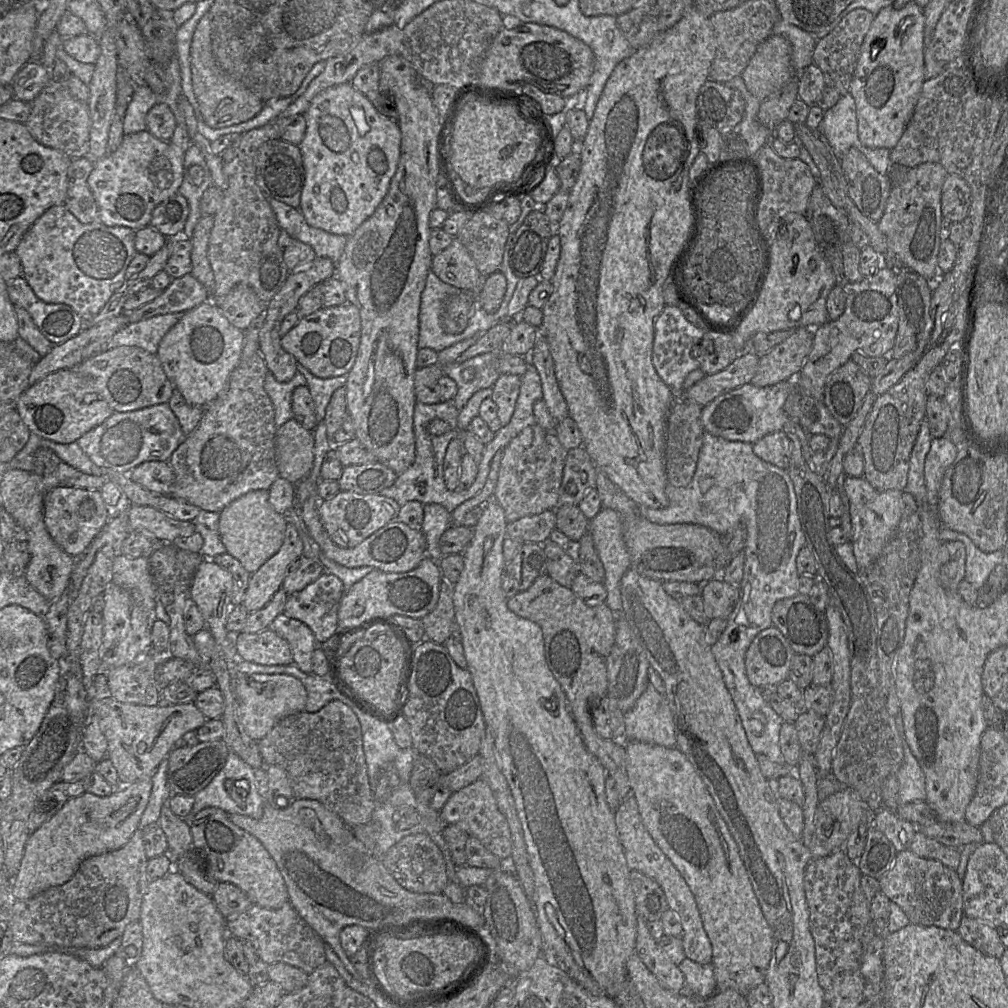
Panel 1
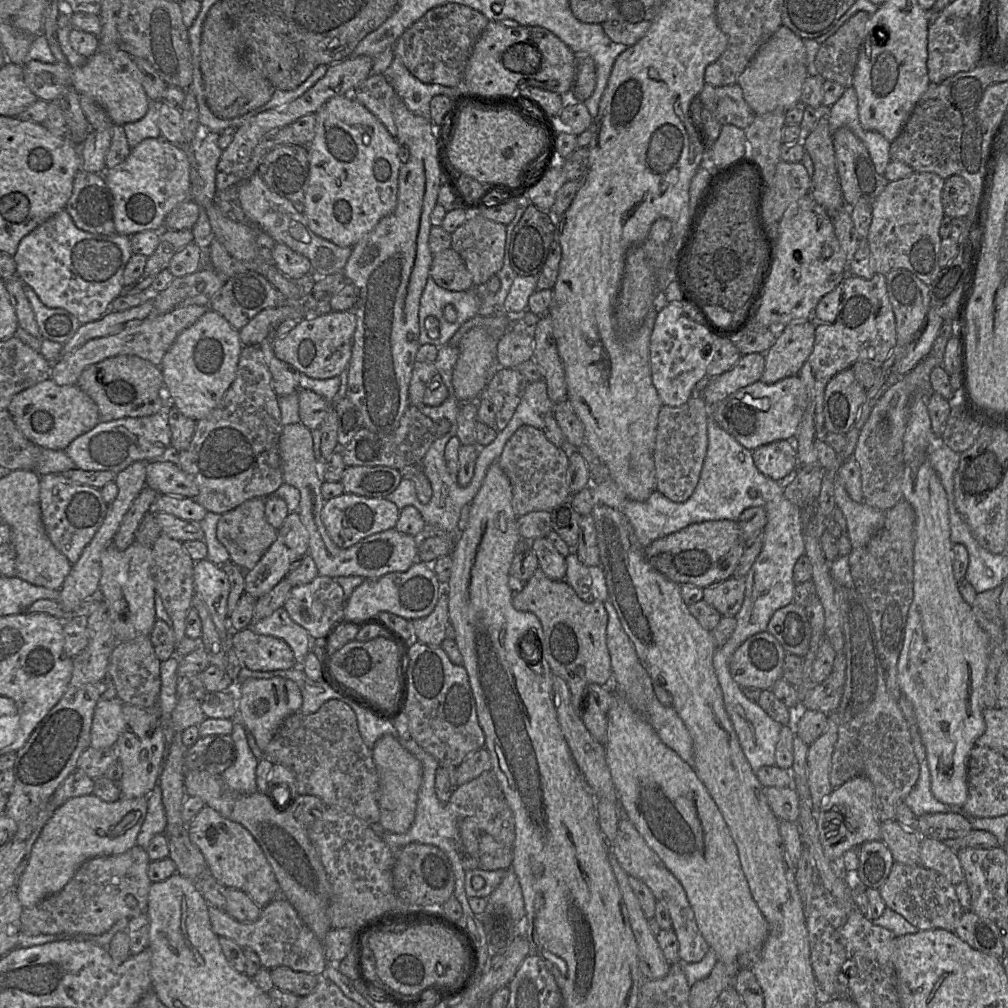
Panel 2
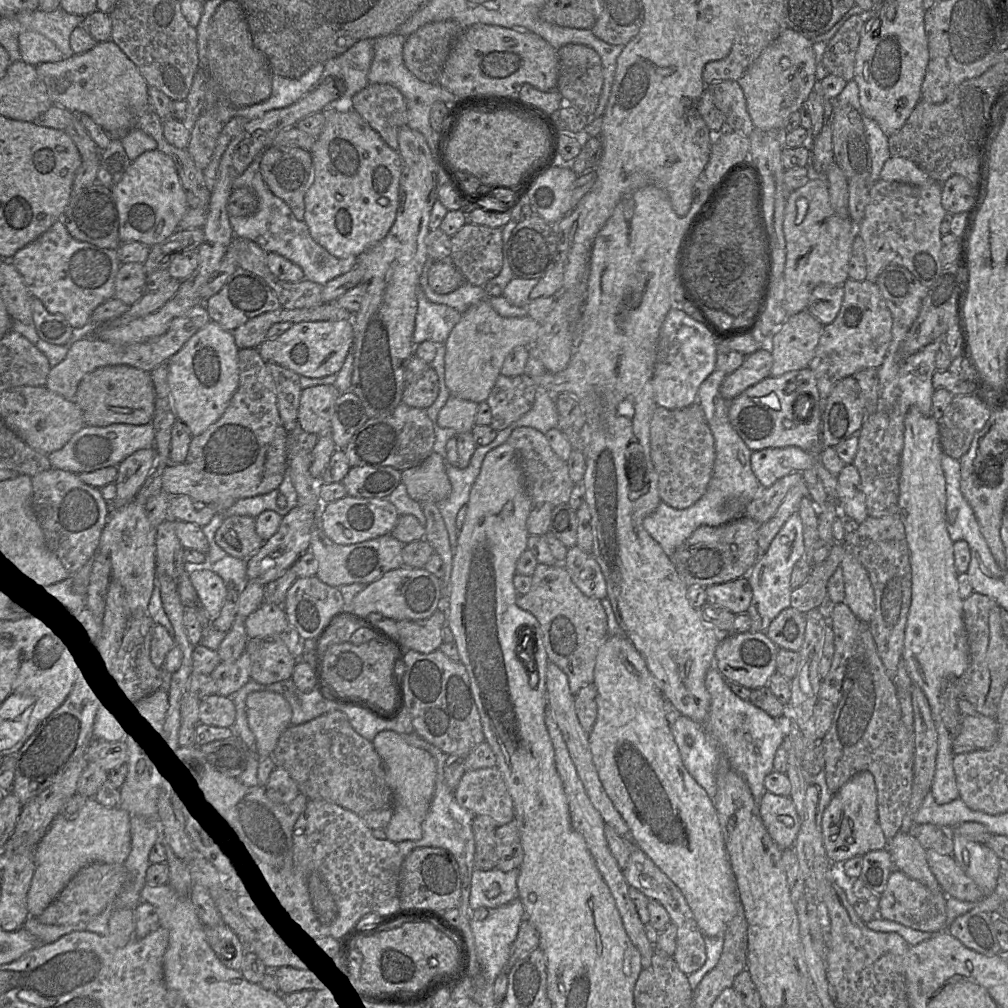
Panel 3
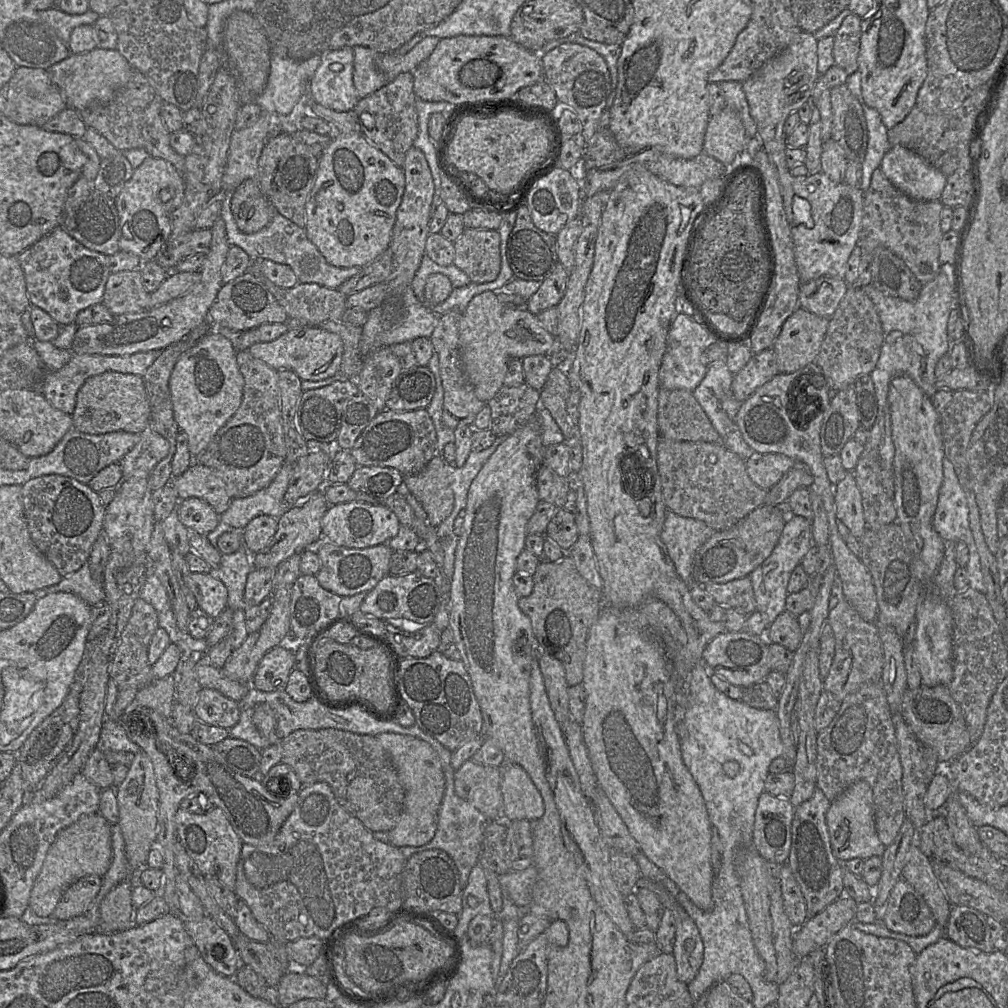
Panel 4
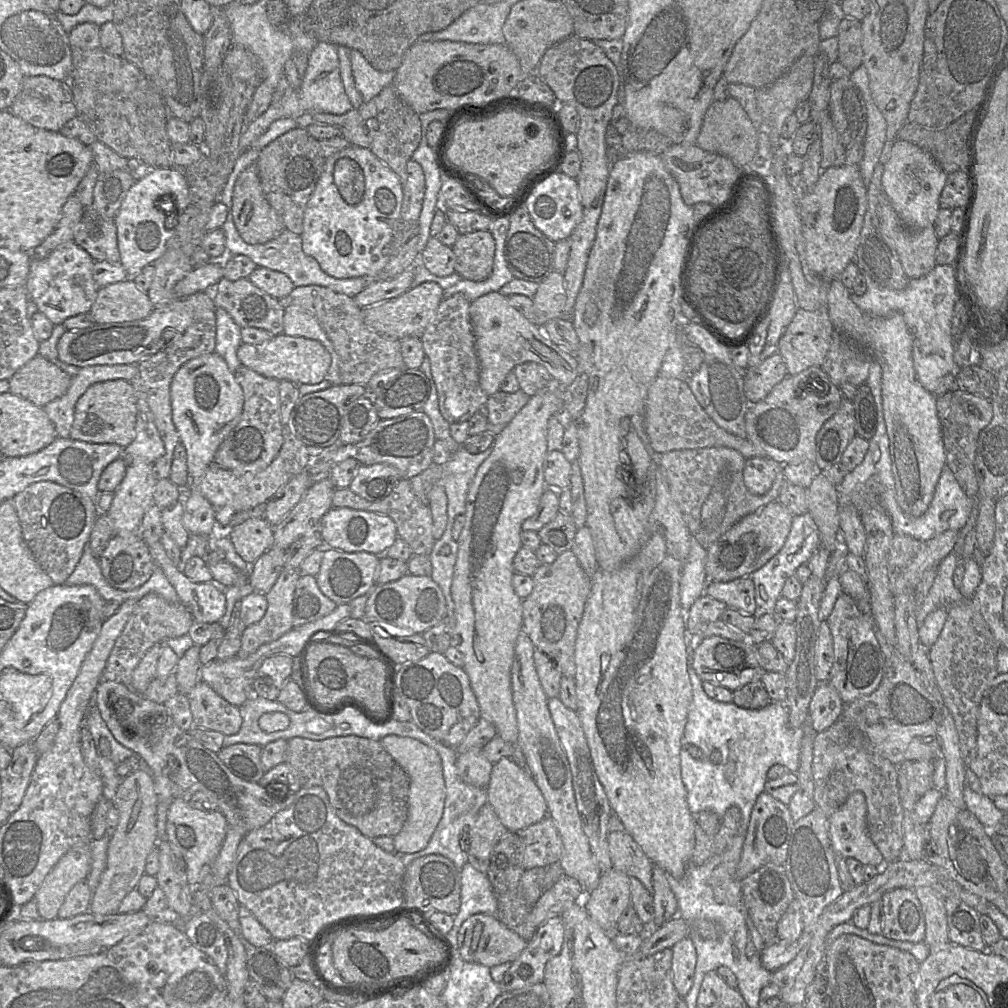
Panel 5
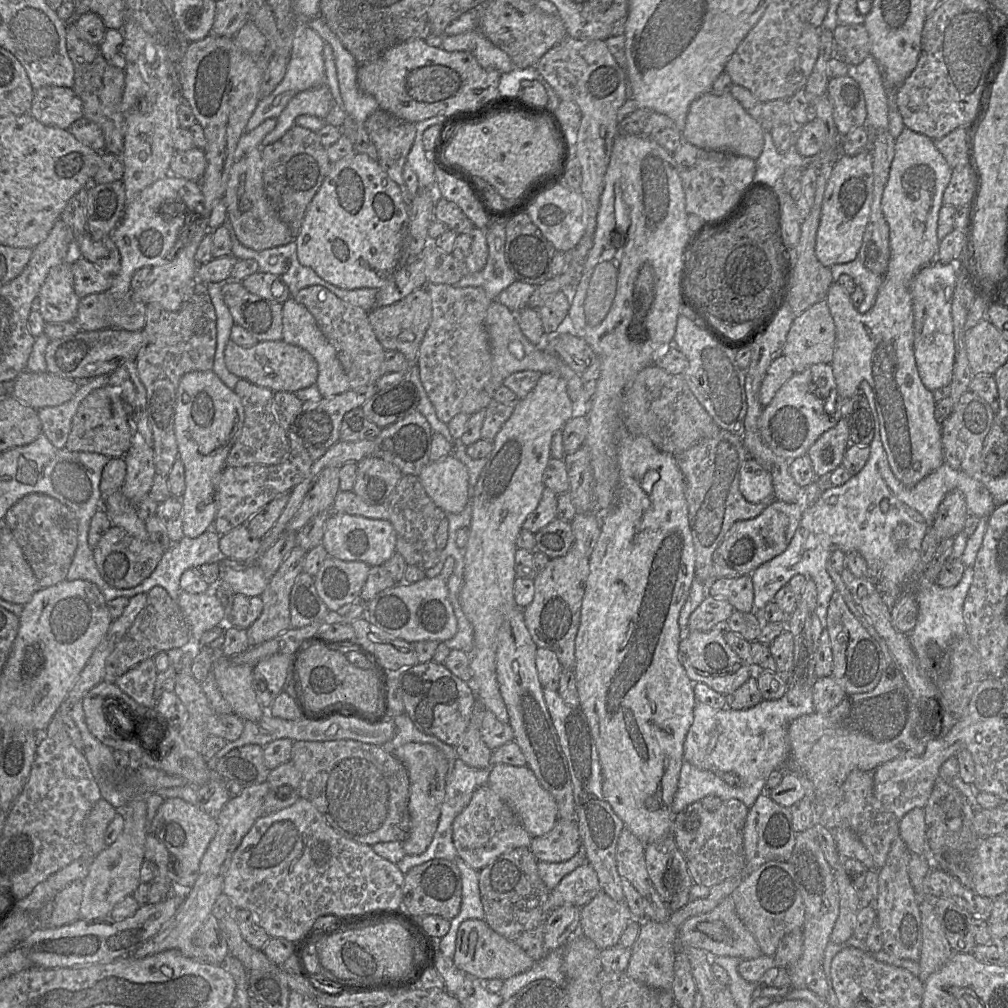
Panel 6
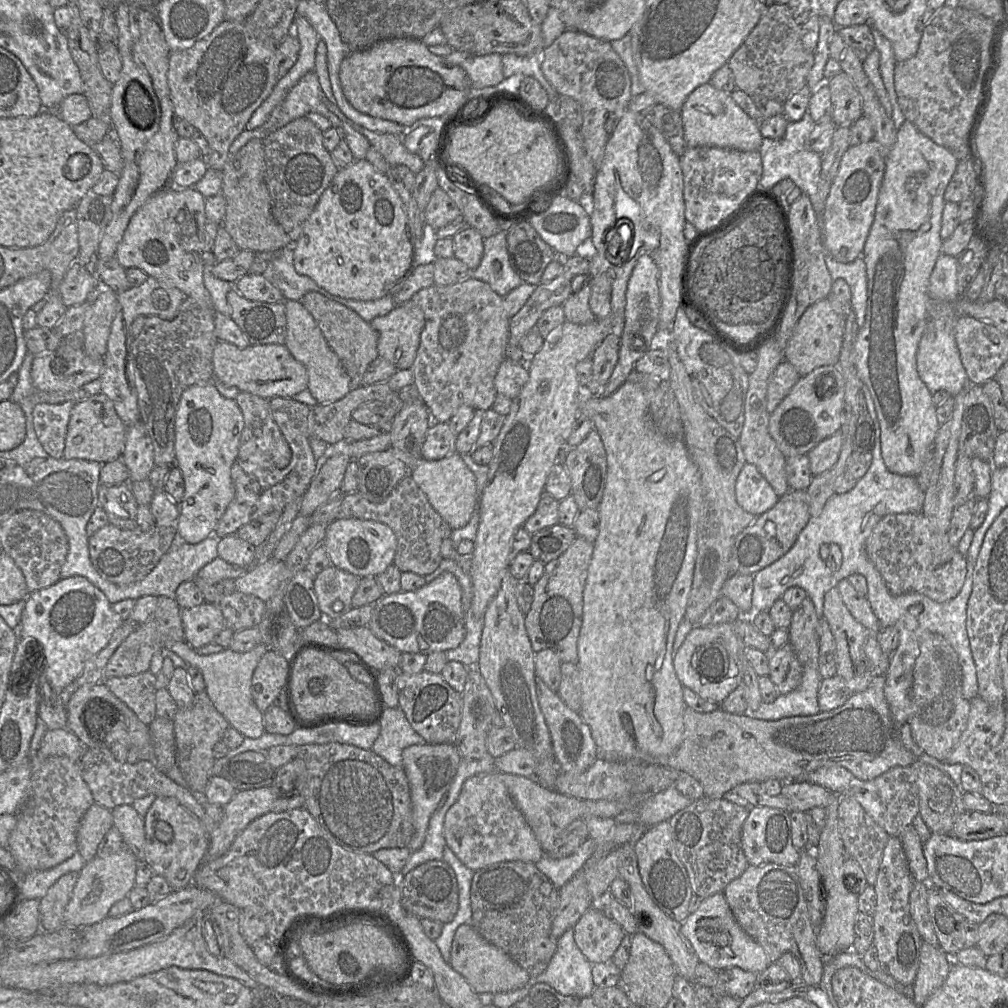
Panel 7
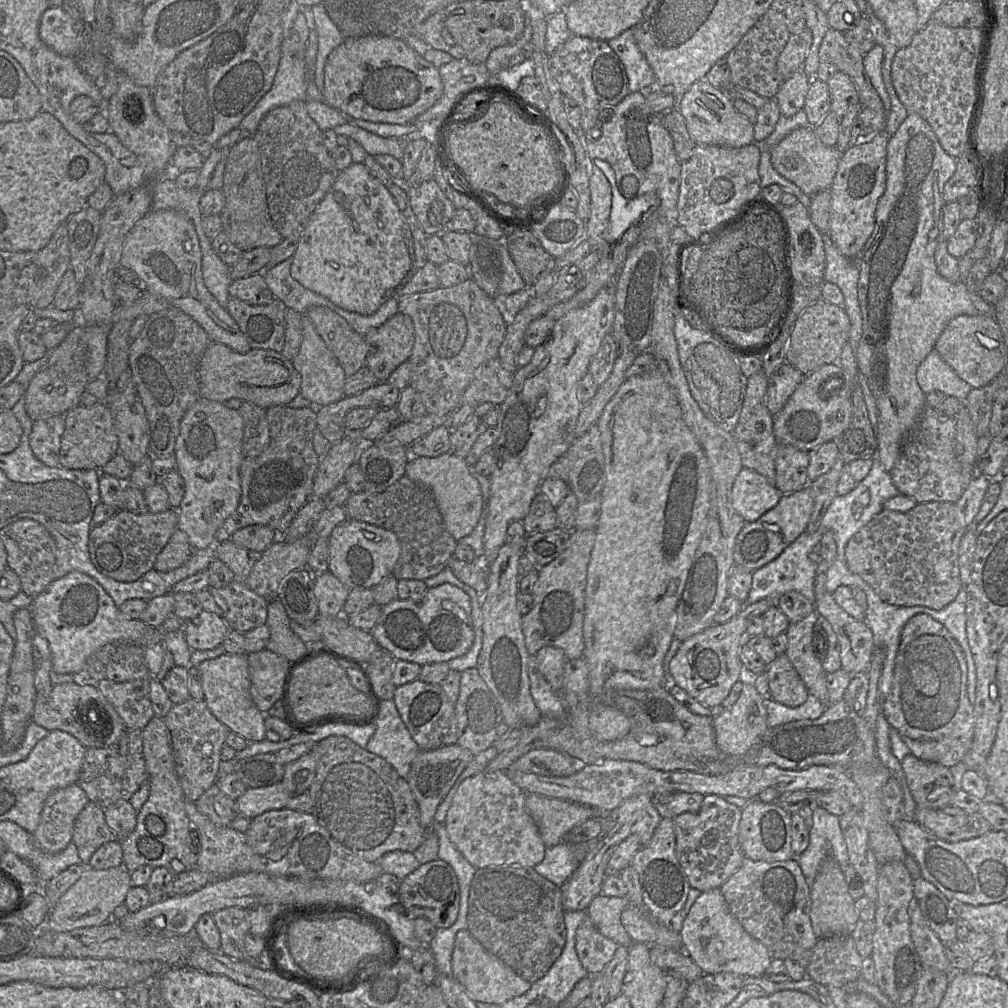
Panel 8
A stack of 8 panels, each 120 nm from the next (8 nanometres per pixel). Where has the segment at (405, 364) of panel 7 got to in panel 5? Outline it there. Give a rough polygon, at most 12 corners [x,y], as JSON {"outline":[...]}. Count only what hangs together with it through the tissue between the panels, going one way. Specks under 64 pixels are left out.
{"outline":[[425,282],[361,309],[374,333],[421,338],[444,299]]}

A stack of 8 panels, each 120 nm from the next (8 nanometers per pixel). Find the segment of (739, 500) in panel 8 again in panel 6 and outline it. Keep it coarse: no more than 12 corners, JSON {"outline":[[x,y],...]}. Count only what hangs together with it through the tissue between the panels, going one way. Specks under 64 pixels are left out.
{"outline":[[754,458],[741,468],[739,490],[758,504],[773,495],[772,476]]}

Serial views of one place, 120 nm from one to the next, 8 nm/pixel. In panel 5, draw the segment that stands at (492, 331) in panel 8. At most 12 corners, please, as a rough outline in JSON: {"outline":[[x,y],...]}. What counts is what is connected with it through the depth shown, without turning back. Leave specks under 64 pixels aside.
{"outline":[[461,293],[443,299],[421,337],[450,424],[489,397]]}

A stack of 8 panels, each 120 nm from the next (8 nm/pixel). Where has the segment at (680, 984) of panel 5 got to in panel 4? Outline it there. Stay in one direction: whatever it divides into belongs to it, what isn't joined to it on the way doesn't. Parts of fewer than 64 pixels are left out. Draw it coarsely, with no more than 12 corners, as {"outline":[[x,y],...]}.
{"outline":[[641,876],[649,889],[673,911],[672,954],[678,979],[688,985],[704,957],[695,922],[662,884]]}

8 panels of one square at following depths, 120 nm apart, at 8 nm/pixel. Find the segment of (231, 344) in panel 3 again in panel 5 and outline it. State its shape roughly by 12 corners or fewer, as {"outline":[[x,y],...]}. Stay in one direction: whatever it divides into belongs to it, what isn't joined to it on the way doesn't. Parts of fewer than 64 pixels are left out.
{"outline":[[213,352],[171,381],[191,481],[240,421],[241,386]]}

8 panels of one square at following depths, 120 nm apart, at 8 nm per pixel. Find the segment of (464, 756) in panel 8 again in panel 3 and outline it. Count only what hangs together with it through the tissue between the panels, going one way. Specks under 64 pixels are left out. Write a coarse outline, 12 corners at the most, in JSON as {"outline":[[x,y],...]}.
{"outline":[[399,734],[373,740],[393,793],[393,843],[420,840],[436,761]]}

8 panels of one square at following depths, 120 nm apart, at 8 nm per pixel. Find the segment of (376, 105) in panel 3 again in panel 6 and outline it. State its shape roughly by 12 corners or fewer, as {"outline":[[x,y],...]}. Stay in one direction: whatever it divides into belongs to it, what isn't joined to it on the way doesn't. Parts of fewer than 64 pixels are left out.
{"outline":[[378,108],[364,127],[378,163],[407,200],[403,168],[411,123]]}

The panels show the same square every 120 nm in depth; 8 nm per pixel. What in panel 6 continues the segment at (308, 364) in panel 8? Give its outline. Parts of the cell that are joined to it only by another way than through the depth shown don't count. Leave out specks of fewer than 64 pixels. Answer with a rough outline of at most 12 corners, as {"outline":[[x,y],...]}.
{"outline":[[282,304],[282,340],[316,360],[322,397],[350,389],[335,348],[309,310]]}

